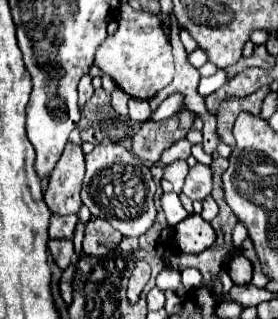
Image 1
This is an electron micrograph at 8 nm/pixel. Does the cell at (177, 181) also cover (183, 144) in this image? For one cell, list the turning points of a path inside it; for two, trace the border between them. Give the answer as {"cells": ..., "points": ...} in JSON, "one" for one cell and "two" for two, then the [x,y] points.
{"cells":"two","points":[[163,166],[170,165],[170,163],[176,162],[180,159],[187,160]]}

